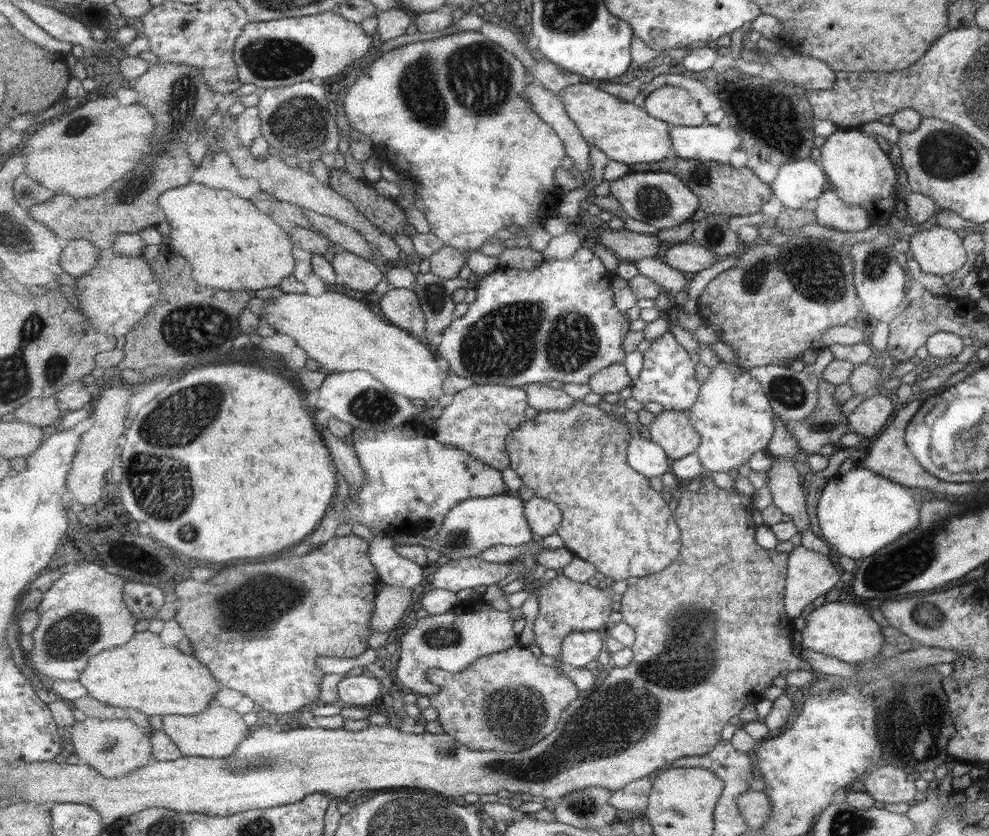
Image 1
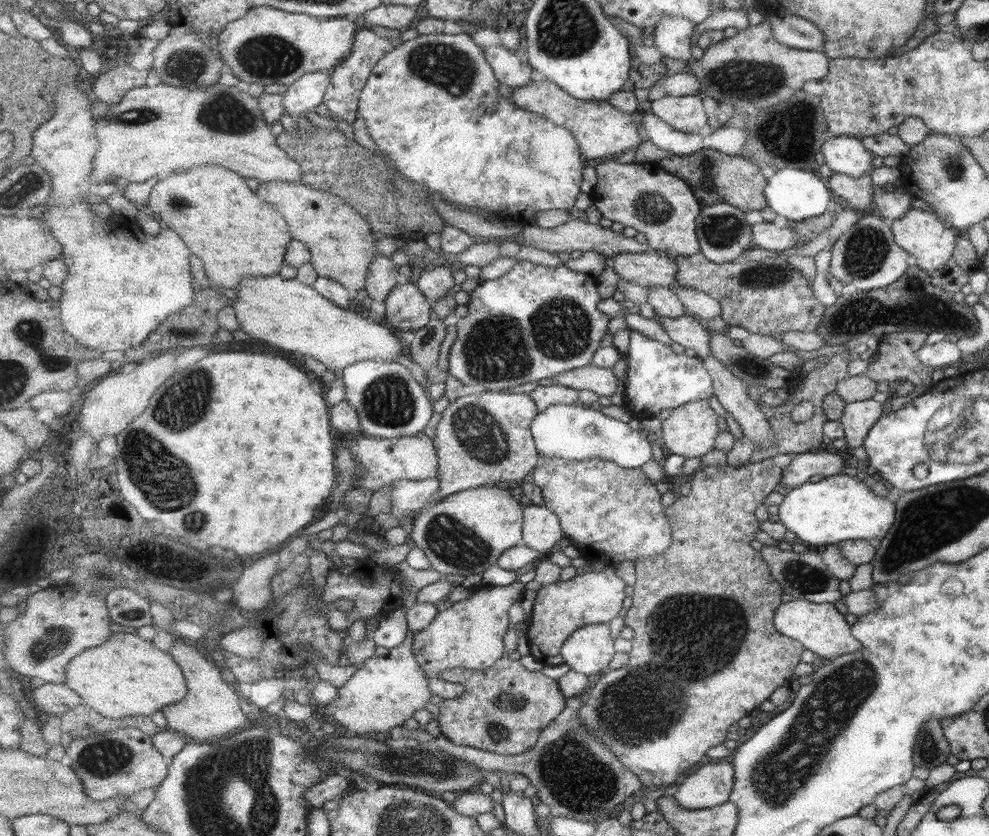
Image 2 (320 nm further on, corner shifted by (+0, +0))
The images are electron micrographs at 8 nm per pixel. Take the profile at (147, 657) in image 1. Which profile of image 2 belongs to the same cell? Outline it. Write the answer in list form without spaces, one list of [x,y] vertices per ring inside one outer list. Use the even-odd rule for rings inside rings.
[[[115,633],[97,648],[93,647],[83,651],[72,660],[67,668],[66,686],[81,696],[84,704],[89,704],[91,708],[97,710],[99,714],[107,718],[123,719],[132,721],[131,716],[143,714],[151,716],[163,706],[169,706],[173,702],[185,700],[189,692],[187,680],[181,667],[175,664],[171,654],[161,652],[155,648],[153,641],[143,639],[136,633]]]

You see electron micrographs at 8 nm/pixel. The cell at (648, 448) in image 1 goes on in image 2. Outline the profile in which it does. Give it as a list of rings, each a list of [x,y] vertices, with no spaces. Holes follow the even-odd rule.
[[[554,404],[539,413],[532,433],[540,454],[566,460],[603,457],[627,469],[639,469],[653,459],[652,436],[632,429],[629,422],[605,416],[586,405]]]

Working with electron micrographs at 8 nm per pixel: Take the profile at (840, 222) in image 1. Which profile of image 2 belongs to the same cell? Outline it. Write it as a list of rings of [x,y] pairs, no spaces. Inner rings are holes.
[[[831,173],[827,184],[830,185],[834,200],[845,201],[856,212],[863,212],[873,202],[874,185],[870,181],[870,174],[863,173],[860,177]]]

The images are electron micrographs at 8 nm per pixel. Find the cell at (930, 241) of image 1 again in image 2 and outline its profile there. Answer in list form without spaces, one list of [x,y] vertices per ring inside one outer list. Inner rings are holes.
[[[910,207],[901,218],[891,224],[891,229],[894,230],[894,240],[899,248],[909,252],[921,270],[935,272],[939,267],[943,267],[954,253],[955,236],[958,235],[931,212]]]

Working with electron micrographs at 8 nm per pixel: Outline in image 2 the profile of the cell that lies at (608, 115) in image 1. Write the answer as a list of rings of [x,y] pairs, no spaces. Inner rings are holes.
[[[549,79],[530,80],[525,86],[514,88],[509,97],[519,108],[534,112],[555,121],[556,125],[568,128],[578,140],[585,159],[609,158],[621,150],[635,151],[641,146],[639,136],[640,114],[627,114],[607,100],[579,100],[565,92],[558,84]]]

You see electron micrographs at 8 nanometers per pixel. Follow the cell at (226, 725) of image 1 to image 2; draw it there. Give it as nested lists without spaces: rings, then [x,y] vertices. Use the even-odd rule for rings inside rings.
[[[185,641],[173,642],[169,646],[169,652],[183,670],[189,689],[185,700],[163,708],[163,712],[167,714],[165,717],[170,730],[183,734],[192,742],[197,740],[197,743],[207,742],[211,738],[221,738],[225,736],[225,732],[229,734],[241,732],[241,726],[247,722],[249,715],[245,715],[241,710],[243,698],[239,696],[235,685],[223,680],[224,669],[217,668],[215,666],[217,663],[207,660],[207,656],[199,648]]]

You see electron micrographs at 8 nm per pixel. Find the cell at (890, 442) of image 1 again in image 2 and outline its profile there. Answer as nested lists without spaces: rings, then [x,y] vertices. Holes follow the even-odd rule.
[[[828,450],[826,452],[804,452],[794,454],[785,468],[780,479],[783,486],[797,487],[807,482],[811,476],[823,477],[840,474],[843,465],[849,463],[840,453]]]

